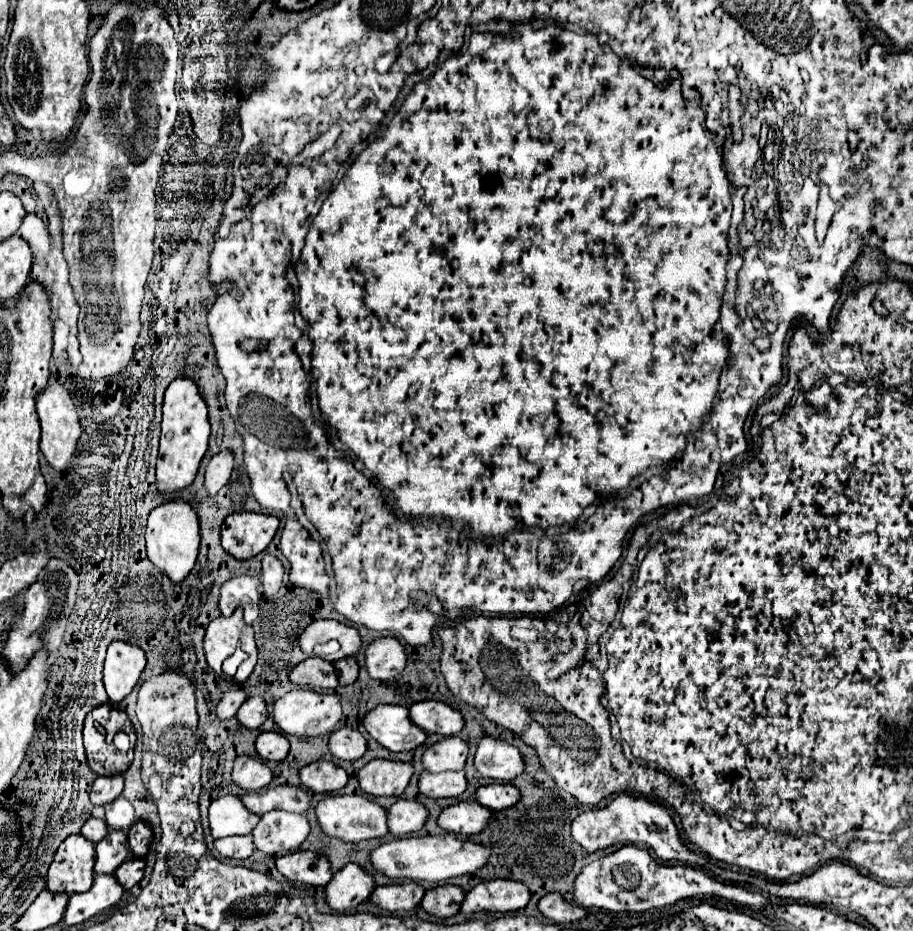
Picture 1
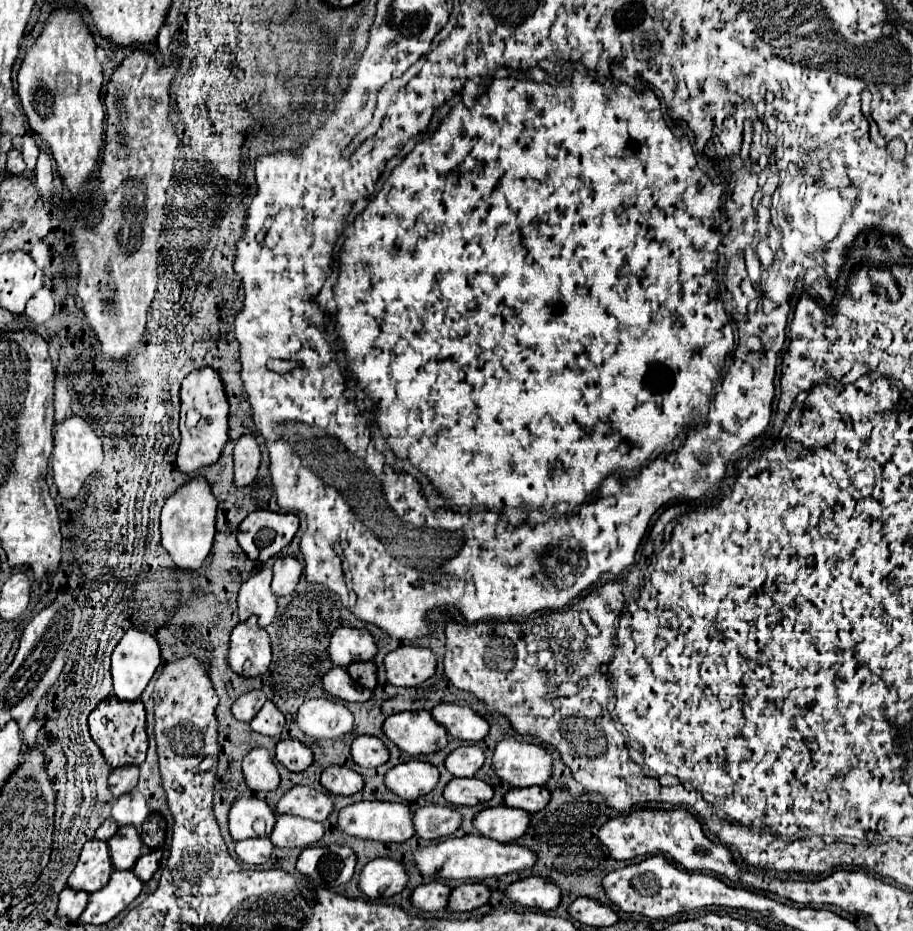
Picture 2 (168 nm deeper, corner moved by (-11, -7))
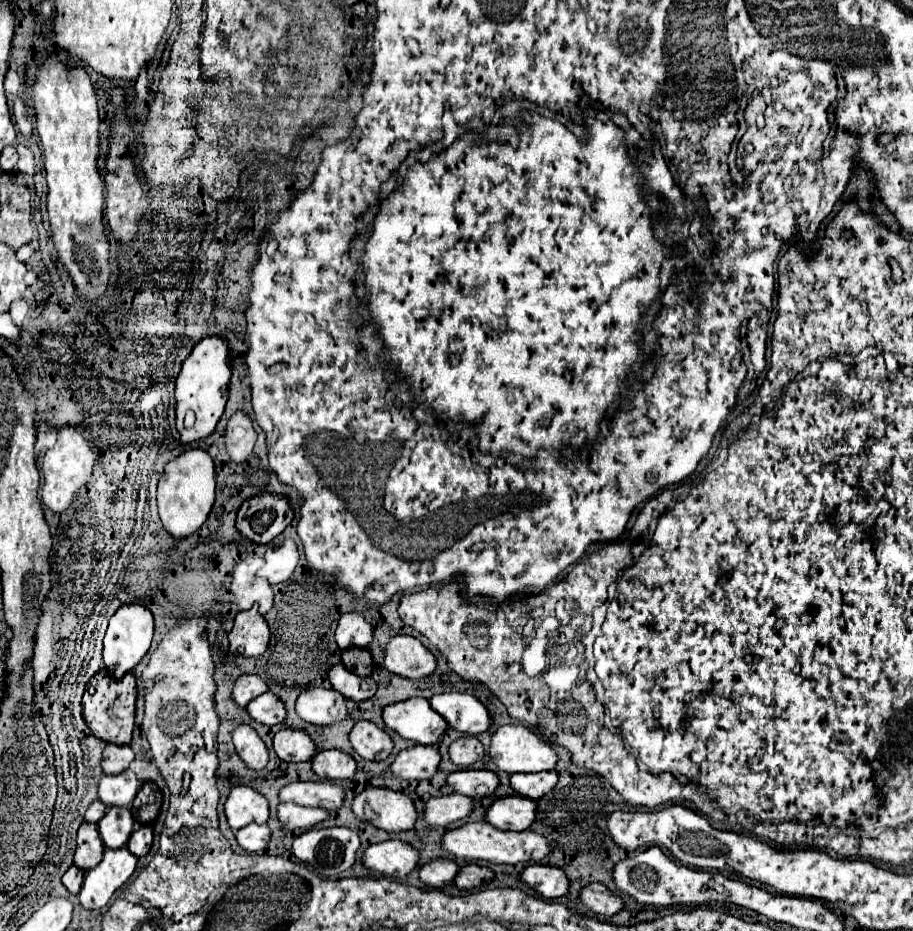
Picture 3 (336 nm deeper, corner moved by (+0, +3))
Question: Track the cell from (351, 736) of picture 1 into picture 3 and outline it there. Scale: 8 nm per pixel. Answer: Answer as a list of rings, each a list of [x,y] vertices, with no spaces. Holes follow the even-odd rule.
[[[360,720],[350,732],[350,744],[354,752],[364,760],[386,760],[392,752],[390,736],[374,722]]]

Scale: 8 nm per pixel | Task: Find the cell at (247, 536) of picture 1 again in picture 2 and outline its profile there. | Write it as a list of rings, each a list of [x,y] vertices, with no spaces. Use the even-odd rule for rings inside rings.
[[[257,510],[239,524],[237,540],[251,560],[265,562],[279,554],[293,540],[297,530],[299,518],[295,514]]]

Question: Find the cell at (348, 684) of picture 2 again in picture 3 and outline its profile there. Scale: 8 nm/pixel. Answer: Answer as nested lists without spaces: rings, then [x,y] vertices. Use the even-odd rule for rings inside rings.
[[[336,664],[328,670],[328,680],[336,692],[350,700],[368,700],[376,694],[378,684],[372,678],[360,678],[352,672],[348,672],[342,664]]]

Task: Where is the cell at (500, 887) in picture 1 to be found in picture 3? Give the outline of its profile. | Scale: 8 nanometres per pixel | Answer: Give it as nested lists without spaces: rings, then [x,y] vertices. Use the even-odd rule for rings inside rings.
[[[526,866],[520,872],[520,880],[542,898],[560,898],[568,892],[568,878],[560,868],[554,866]]]

